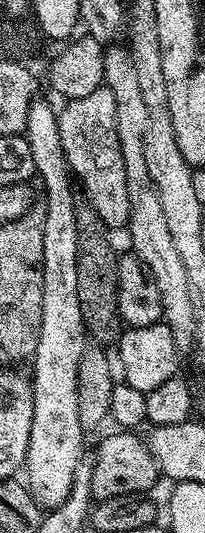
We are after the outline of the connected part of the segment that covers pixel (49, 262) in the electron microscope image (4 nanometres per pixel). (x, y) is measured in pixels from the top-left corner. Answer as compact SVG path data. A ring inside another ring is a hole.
M37 98L32 101L30 114L26 114L26 126L22 133L30 142L36 176L44 183L45 200L42 205L42 326L36 353L30 357L34 418L30 426L30 446L24 459L24 468L28 472L26 487L34 502L44 510L66 502L70 486L74 486L78 462L86 455L86 430L78 418L78 366L86 351L86 327L77 289L75 212L78 199L72 194L74 177L62 150L59 121L57 109L52 109L43 98Z

